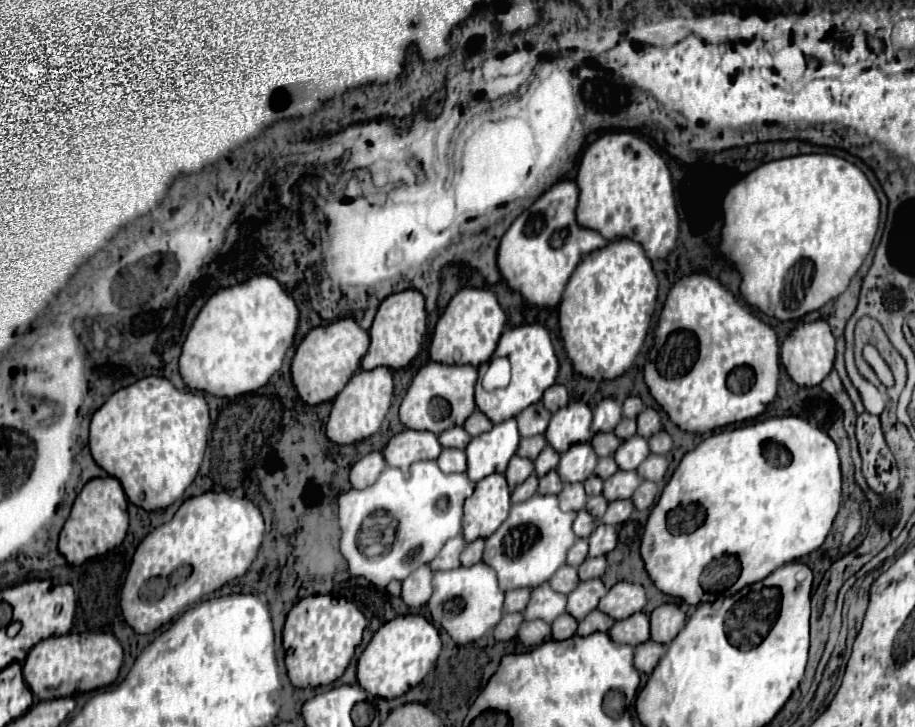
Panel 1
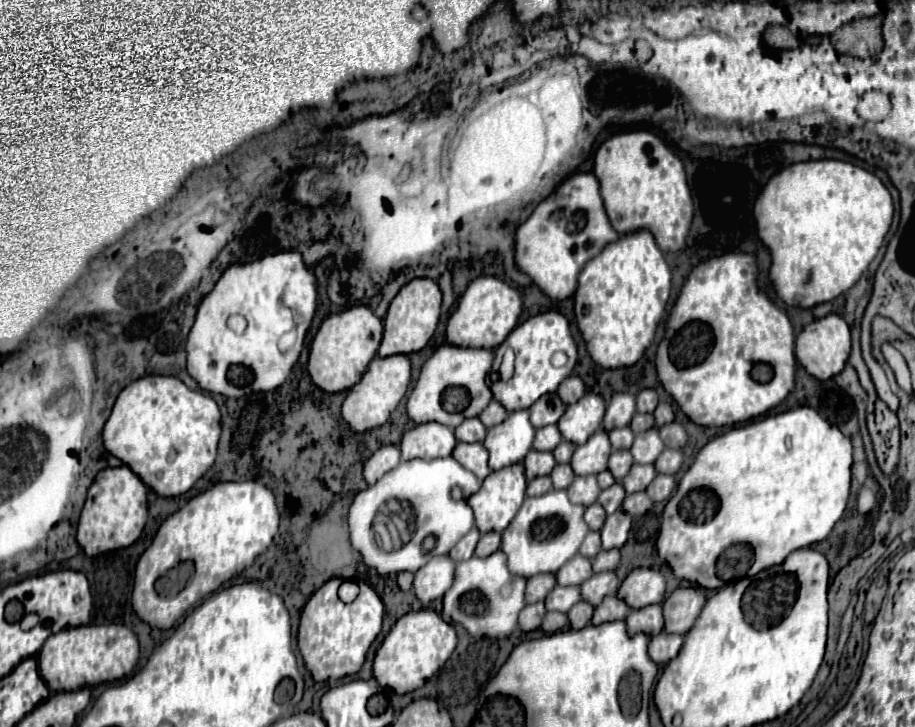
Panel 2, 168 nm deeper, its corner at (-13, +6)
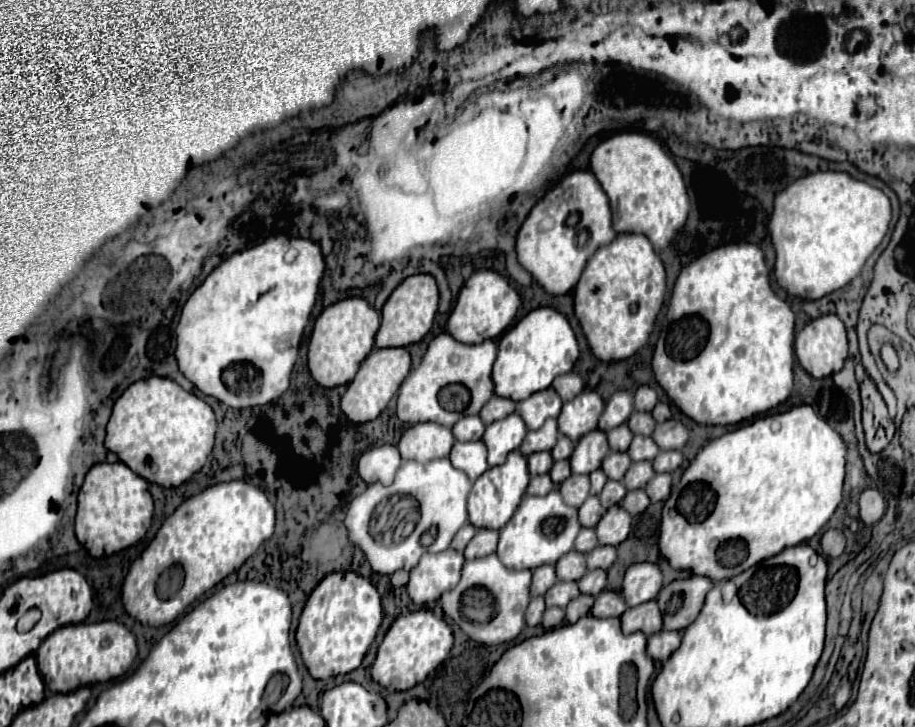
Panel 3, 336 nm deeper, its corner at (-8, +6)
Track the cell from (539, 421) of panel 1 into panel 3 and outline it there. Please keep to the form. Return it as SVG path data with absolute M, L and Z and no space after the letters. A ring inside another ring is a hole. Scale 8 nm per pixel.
M551 388L543 390L543 394L533 394L531 398L527 398L527 402L519 402L517 412L527 422L529 430L537 430L539 426L543 426L547 418L557 418L561 406L563 406L561 398Z

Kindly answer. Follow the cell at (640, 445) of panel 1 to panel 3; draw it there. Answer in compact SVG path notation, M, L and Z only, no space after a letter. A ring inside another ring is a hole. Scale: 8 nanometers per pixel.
M635 436L627 450L627 454L631 456L633 462L653 460L657 452L659 452L659 446L655 446L655 440L651 436Z

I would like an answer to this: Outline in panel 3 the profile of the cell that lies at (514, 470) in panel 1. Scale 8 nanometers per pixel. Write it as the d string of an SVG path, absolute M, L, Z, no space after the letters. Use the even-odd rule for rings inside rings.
M535 452L531 456L527 456L527 466L529 466L529 474L537 476L537 474L547 474L553 466L553 458L549 452Z

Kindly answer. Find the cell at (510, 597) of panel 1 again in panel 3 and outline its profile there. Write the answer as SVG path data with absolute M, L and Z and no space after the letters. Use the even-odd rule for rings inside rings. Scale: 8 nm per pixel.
M539 566L533 570L533 580L531 580L531 596L543 596L553 584L557 582L555 578L555 568L553 566Z

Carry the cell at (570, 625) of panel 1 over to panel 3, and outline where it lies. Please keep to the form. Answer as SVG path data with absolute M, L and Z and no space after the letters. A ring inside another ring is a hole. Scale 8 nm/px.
M581 594L579 598L575 598L567 608L565 608L565 618L567 618L567 622L571 622L571 624L575 624L581 616L587 616L589 614L589 610L591 610L591 606L593 606L593 596L587 596L587 594Z

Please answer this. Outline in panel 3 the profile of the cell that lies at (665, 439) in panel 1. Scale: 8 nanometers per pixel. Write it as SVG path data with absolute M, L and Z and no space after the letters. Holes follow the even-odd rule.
M667 420L657 424L653 438L661 450L681 450L689 438L689 432L681 422Z

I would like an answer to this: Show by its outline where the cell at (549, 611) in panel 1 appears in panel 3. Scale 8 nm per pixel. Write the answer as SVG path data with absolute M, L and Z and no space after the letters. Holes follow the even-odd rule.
M557 582L547 594L545 594L545 604L547 606L559 606L565 608L573 598L577 598L581 592L575 582Z

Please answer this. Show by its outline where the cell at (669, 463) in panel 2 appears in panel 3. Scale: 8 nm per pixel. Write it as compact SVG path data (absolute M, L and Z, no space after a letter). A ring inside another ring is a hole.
M661 450L653 460L655 472L673 472L679 466L681 466L681 452L679 450Z

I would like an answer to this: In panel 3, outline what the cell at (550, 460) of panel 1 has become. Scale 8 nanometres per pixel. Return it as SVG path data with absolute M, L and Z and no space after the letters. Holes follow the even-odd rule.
M559 436L555 448L551 450L551 456L553 456L553 460L565 460L565 458L571 456L573 448L575 448L575 442L573 440L569 440L567 436Z

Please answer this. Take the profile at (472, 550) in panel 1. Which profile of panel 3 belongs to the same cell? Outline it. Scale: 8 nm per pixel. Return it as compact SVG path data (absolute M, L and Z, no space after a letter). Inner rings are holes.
M477 530L473 540L465 548L465 558L473 560L473 558L479 558L479 556L493 554L497 550L497 540L499 540L497 530Z

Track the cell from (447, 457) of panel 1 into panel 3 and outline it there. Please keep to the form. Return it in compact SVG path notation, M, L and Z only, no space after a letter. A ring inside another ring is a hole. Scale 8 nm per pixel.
M455 442L449 454L449 460L455 468L463 470L471 480L477 480L487 466L487 448L483 442Z

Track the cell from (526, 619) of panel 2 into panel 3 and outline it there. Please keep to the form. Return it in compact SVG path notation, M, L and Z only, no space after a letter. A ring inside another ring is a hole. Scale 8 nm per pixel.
M541 596L533 598L527 606L527 612L525 612L525 624L527 626L537 626L541 622L541 616L543 616L543 610L545 610L545 602Z

